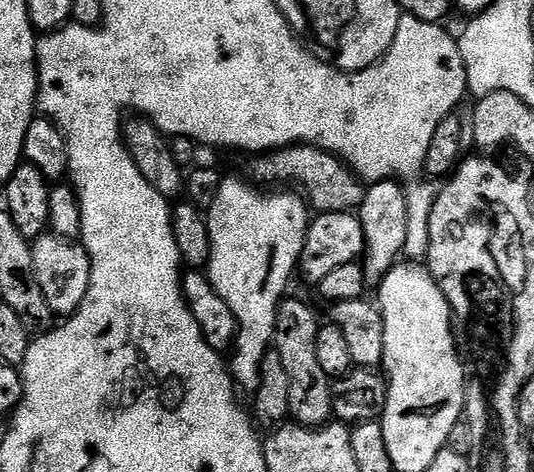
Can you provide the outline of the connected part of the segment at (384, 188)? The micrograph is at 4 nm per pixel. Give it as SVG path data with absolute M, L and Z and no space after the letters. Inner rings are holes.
M374 181L366 188L365 197L359 206L363 239L365 240L363 268L366 286L380 286L381 280L388 275L394 265L402 260L403 254L406 252L405 244L409 230L408 202L406 186L400 181Z

